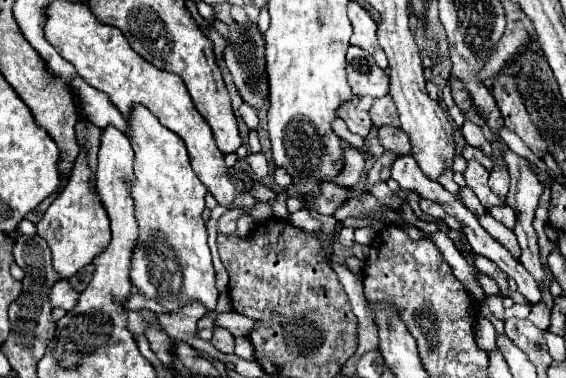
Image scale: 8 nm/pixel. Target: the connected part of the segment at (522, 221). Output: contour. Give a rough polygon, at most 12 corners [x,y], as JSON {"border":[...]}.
{"border":[[505,151],[511,189],[505,203],[517,215],[513,233],[521,263],[543,287],[535,209],[545,191],[521,157]]}

